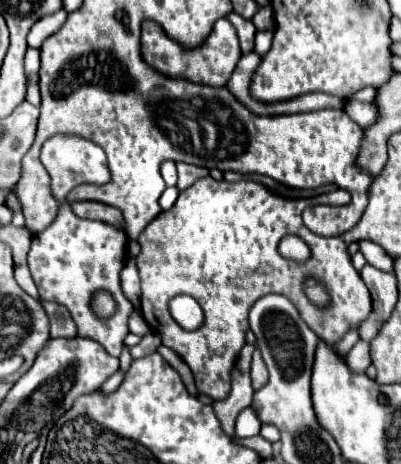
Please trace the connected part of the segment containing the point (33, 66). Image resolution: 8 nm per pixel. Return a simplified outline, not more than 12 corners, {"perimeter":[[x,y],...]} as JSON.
{"perimeter":[[27,49],[27,101],[39,107],[39,51]]}

